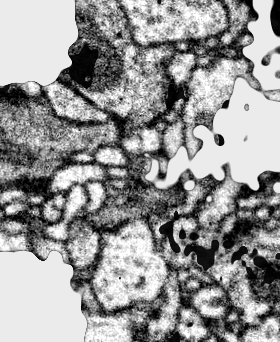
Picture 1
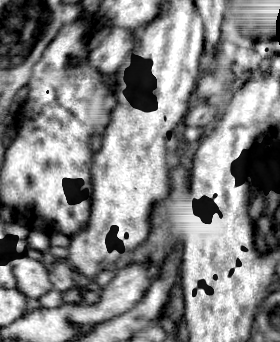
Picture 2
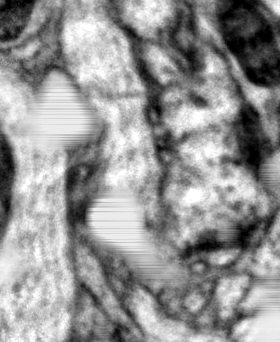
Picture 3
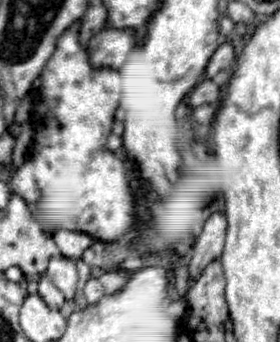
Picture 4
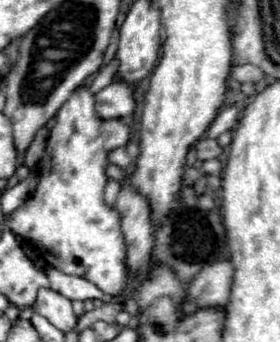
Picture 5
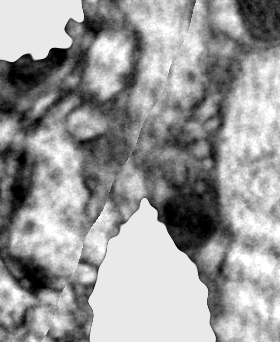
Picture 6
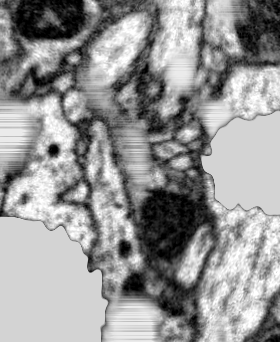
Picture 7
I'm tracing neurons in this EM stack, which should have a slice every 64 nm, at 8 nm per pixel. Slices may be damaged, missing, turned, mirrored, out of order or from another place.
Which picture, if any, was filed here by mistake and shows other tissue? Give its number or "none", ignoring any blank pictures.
1

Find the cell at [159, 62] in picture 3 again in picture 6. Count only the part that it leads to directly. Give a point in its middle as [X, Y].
[87, 123]

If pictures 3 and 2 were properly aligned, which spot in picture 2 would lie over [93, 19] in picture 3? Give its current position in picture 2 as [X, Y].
[176, 15]

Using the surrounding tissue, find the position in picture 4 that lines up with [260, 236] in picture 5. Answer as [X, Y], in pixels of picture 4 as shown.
[251, 172]

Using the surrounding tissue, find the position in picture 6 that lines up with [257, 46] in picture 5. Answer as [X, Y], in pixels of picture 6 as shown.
[235, 19]

